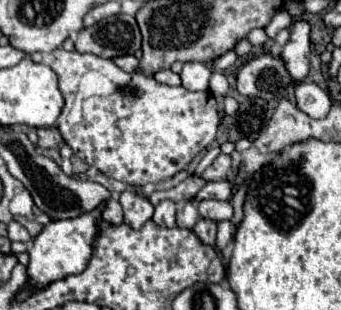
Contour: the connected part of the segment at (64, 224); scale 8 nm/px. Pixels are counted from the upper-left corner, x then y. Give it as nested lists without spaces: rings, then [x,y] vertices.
[[[105,201],[99,207],[95,207],[95,211],[87,211],[75,219],[59,219],[45,225],[45,229],[35,237],[33,247],[29,251],[31,261],[27,265],[27,273],[31,285],[45,287],[51,281],[63,279],[67,275],[77,275],[87,267],[93,255],[93,243],[95,243],[95,235],[99,233],[99,219],[103,209],[105,209]]]

